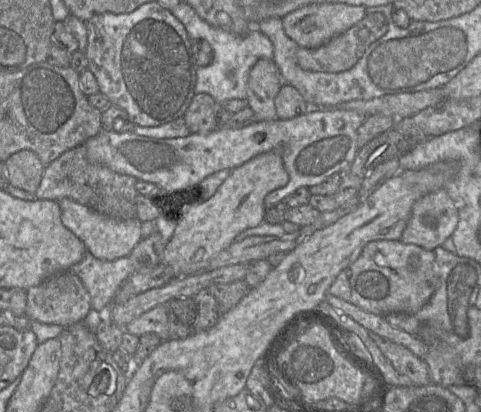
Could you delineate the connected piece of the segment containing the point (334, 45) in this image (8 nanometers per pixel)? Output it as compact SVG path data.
M382 13L367 14L348 30L335 36L318 48L299 47L296 52L298 65L303 70L311 72L337 73L346 71L357 63L371 43L378 40L386 32L387 21Z

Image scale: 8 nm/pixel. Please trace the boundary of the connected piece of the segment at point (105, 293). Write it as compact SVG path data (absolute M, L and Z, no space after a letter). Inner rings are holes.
M86 251L83 258L68 271L75 274L87 289L91 298L91 308L105 313L119 287L134 273L134 267L129 257L104 261Z

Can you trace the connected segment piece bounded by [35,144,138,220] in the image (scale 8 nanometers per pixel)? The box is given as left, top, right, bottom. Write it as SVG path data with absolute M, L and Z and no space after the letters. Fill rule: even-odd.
M82 144L66 151L45 166L35 196L38 200L57 201L68 198L109 218L129 220L137 217L137 181L134 176L119 174L103 164L91 162L87 157L86 147Z

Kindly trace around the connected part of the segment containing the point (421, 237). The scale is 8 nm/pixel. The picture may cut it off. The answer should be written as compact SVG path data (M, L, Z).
M442 188L424 195L414 203L399 240L433 251L451 237L457 223L458 210Z

